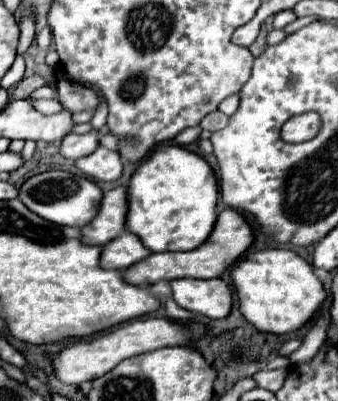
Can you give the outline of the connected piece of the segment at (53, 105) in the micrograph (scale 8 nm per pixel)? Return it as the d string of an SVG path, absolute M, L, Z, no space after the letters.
M31 97L28 98L28 100L31 102L32 106L36 110L40 111L45 115L55 114L63 110L61 104L59 104L59 102L55 100L45 100L45 99L36 100Z

